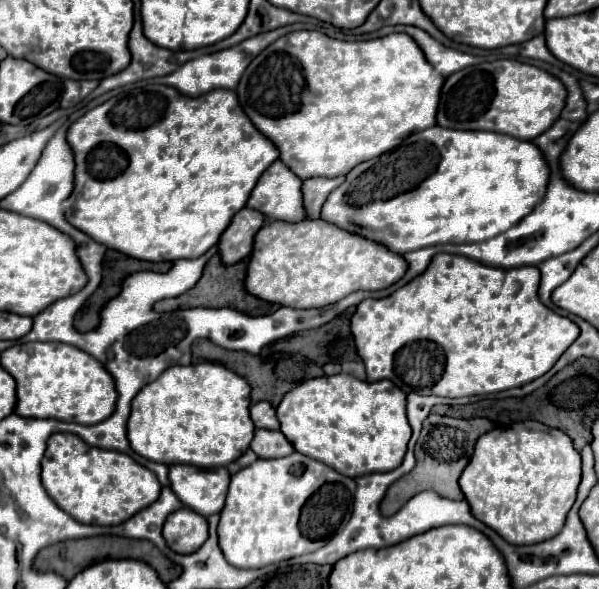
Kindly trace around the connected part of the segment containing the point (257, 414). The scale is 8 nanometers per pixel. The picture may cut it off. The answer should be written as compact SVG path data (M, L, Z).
M260 401L256 405L251 405L250 416L258 429L280 429L280 423L276 419L276 409L268 401Z

